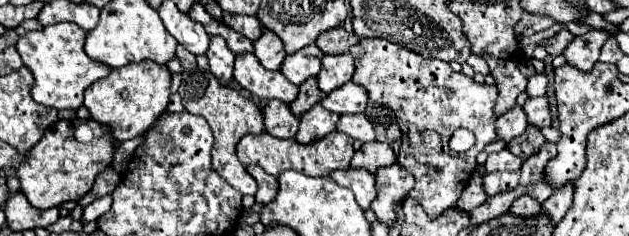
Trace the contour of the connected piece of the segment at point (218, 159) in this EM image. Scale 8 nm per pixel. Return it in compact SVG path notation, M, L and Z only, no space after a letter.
M194 70L194 72L184 72L182 74L182 84L178 90L182 104L188 112L204 116L212 134L214 134L214 146L212 146L212 168L238 192L242 194L254 194L256 192L256 180L246 172L246 168L238 162L236 156L236 144L240 142L242 136L246 134L260 134L264 132L264 120L262 112L258 106L250 100L244 98L240 92L220 86L220 82L208 72L208 70Z

